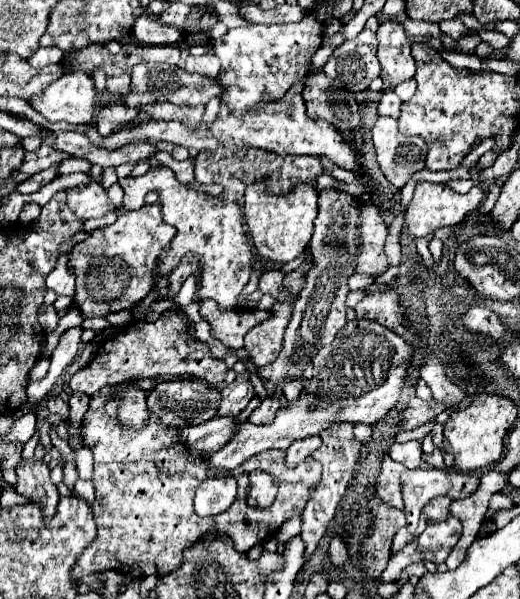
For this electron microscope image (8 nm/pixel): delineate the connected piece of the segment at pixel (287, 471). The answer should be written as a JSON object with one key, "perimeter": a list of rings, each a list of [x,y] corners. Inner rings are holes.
{"perimeter":[[[112,397],[100,409],[96,409],[96,411],[88,409],[82,419],[82,427],[86,427],[88,433],[92,431],[92,447],[88,447],[88,449],[94,453],[92,481],[96,485],[94,519],[98,525],[98,535],[90,543],[88,551],[80,553],[80,557],[76,559],[72,573],[70,573],[74,581],[76,579],[80,581],[84,575],[90,575],[96,571],[112,571],[112,569],[120,571],[124,575],[130,575],[134,579],[144,579],[148,575],[156,575],[158,579],[162,579],[164,575],[176,571],[182,565],[180,563],[182,553],[208,533],[218,533],[218,535],[230,537],[234,543],[234,549],[238,553],[248,553],[256,543],[264,543],[270,537],[274,537],[274,533],[280,529],[280,525],[284,521],[288,521],[294,515],[302,515],[308,495],[320,481],[320,463],[314,459],[308,457],[296,467],[288,467],[285,461],[285,451],[280,449],[264,451],[254,457],[254,465],[242,465],[242,467],[230,471],[230,475],[236,477],[236,481],[238,481],[238,497],[232,505],[232,515],[198,517],[194,513],[194,493],[206,477],[214,477],[214,475],[218,475],[218,471],[208,467],[202,455],[192,457],[192,455],[188,455],[188,449],[184,445],[178,447],[178,429],[164,429],[164,425],[160,423],[160,419],[154,413],[148,415],[148,423],[142,429],[134,431],[134,429],[124,427],[118,421],[118,417],[116,417],[118,407],[120,407],[120,397]],[[250,469],[268,471],[270,475],[274,475],[278,479],[278,487],[280,487],[278,497],[270,509],[260,511],[260,509],[252,509],[246,505],[244,499],[246,499],[246,493],[250,487],[246,475],[250,473]]]}

